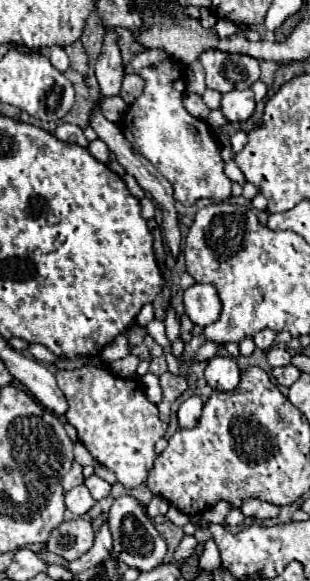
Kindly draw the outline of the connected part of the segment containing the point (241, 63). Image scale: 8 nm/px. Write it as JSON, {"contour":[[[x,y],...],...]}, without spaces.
{"contour":[[[206,50],[198,60],[206,72],[206,86],[222,94],[230,90],[250,88],[260,78],[258,60],[252,56]]]}

